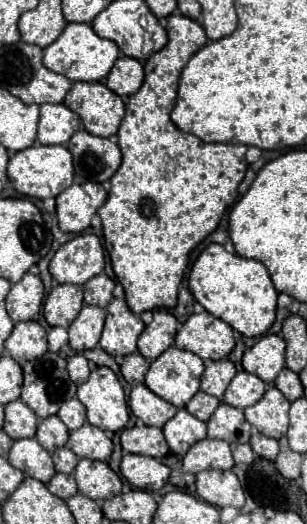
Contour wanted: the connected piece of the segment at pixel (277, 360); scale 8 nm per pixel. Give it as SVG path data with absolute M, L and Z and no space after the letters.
M268 333L254 347L246 349L242 357L242 367L248 373L260 377L264 383L274 383L274 379L284 367L284 351L284 339L274 333Z

